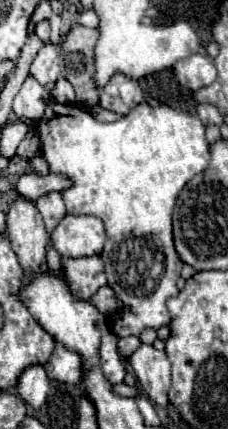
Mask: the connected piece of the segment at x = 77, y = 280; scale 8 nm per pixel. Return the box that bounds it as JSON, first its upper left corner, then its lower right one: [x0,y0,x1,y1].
[62,255,104,297]

